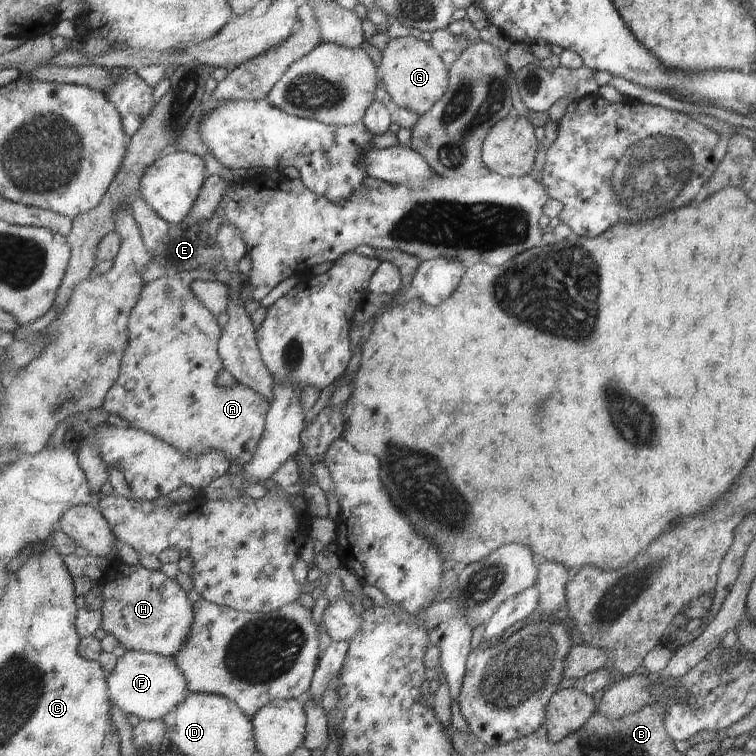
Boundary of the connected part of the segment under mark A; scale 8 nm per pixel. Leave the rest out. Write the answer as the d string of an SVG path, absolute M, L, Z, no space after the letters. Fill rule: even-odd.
M199 269L183 274L168 273L162 279L155 279L145 285L140 296L140 301L133 309L130 320L130 340L122 360L121 376L117 378L117 382L115 382L113 388L109 390L102 408L109 412L109 414L115 414L119 416L119 418L123 418L128 426L153 434L154 436L157 436L157 438L161 438L164 442L169 442L172 446L179 448L185 456L199 456L199 454L207 453L209 450L215 448L215 450L221 450L223 454L227 454L227 458L229 458L229 460L235 465L241 466L243 464L249 464L249 462L253 460L253 456L257 453L257 448L259 447L261 440L264 438L270 404L265 398L261 398L261 395L251 390L249 386L237 382L235 386L225 388L217 384L217 374L219 374L221 370L226 370L219 350L220 339L224 334L224 330L219 326L217 316L215 316L215 314L213 314L213 312L211 312L201 300L194 296L194 293L192 292L192 284L197 280L217 281L217 276L215 276L213 271Z

